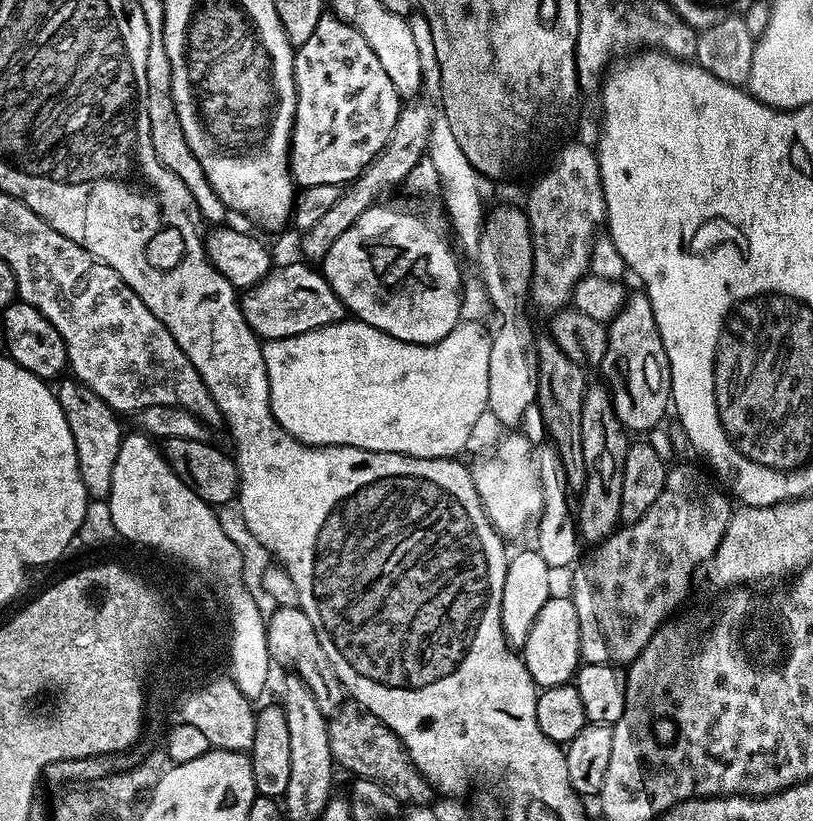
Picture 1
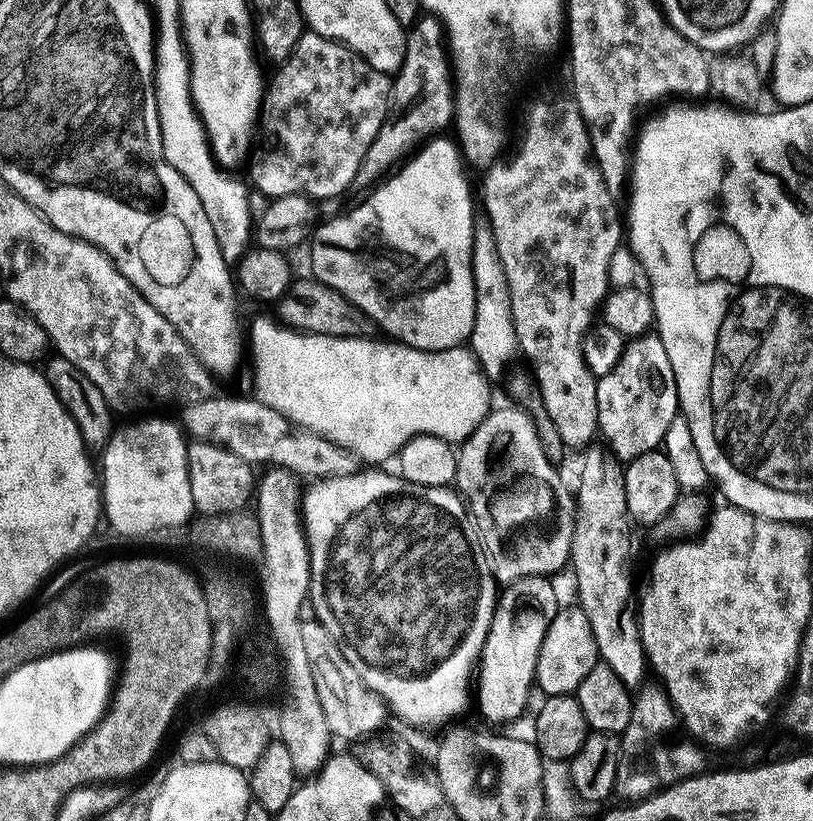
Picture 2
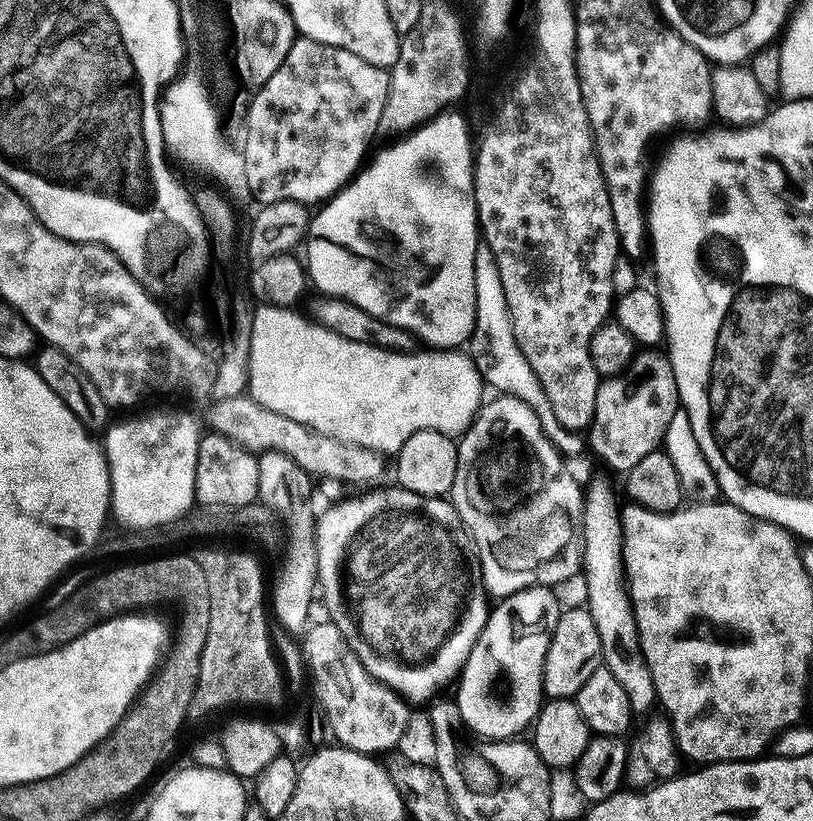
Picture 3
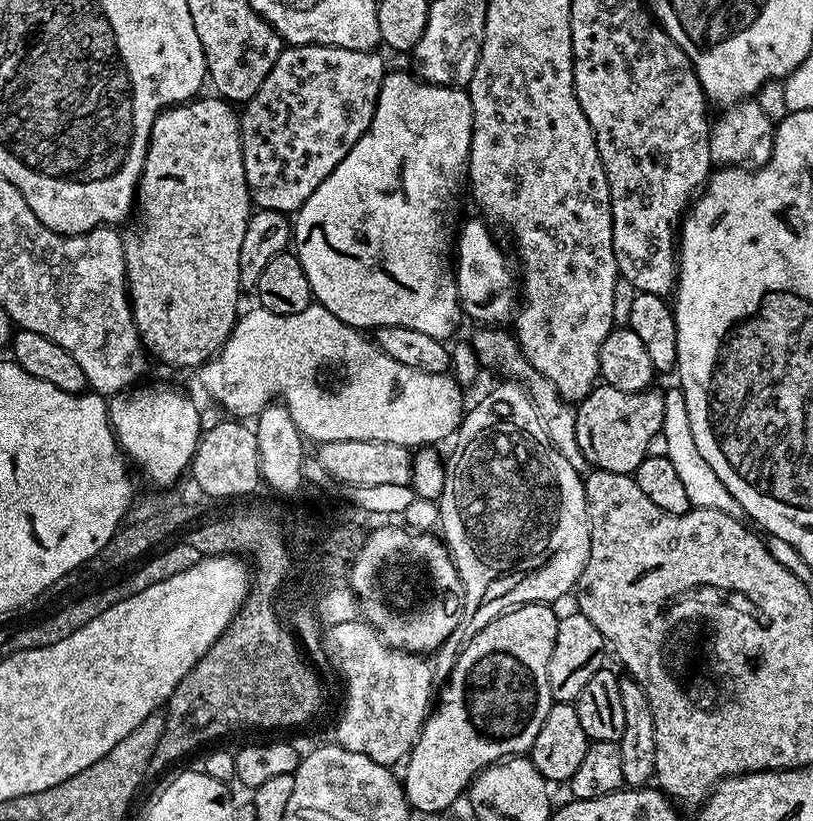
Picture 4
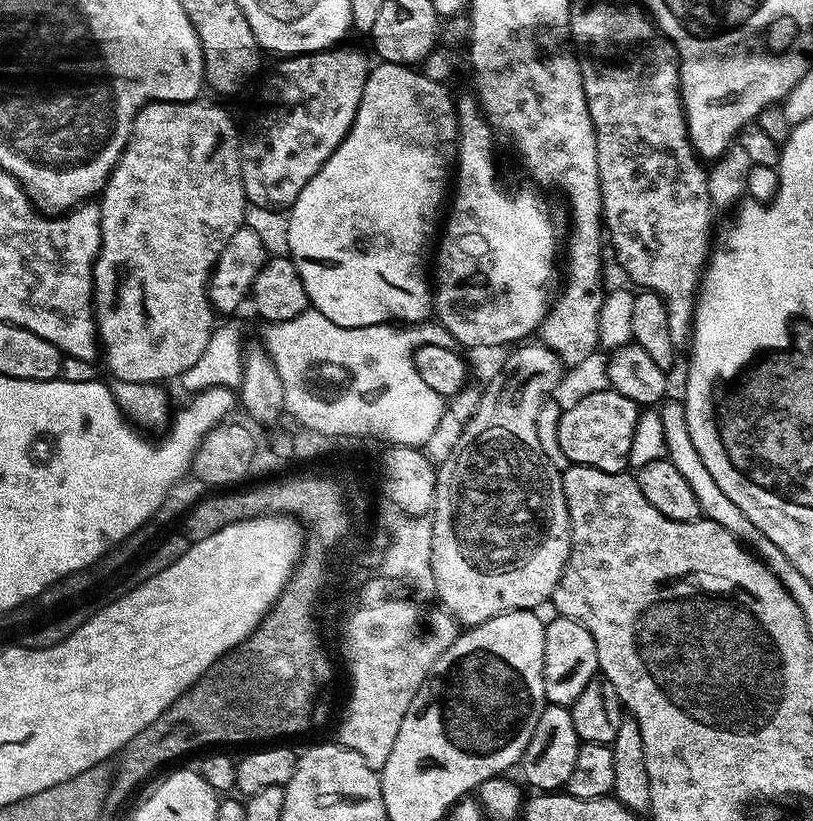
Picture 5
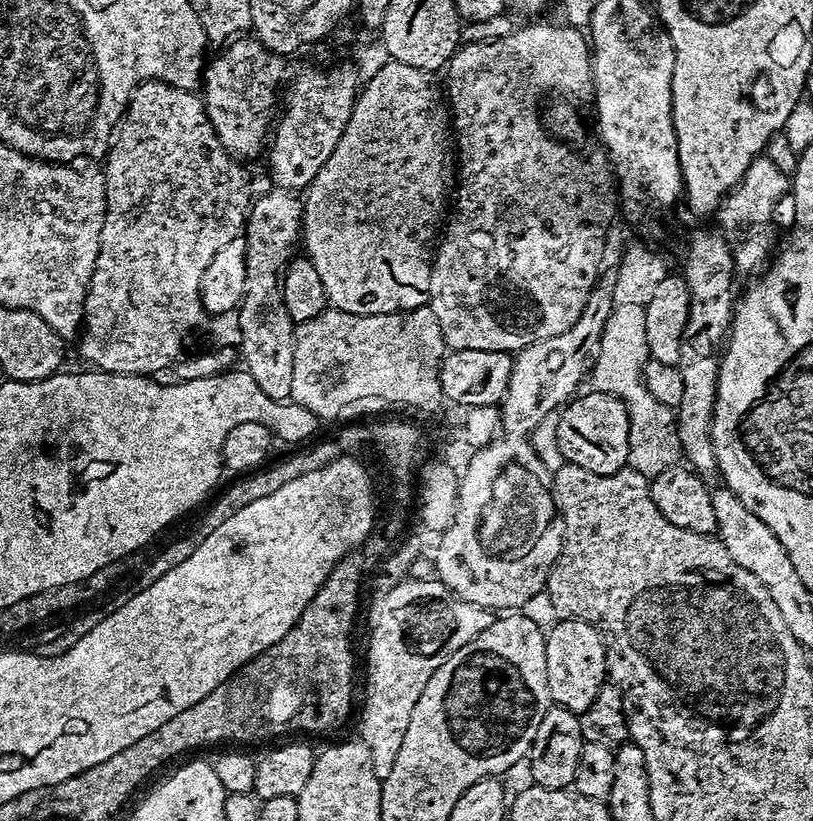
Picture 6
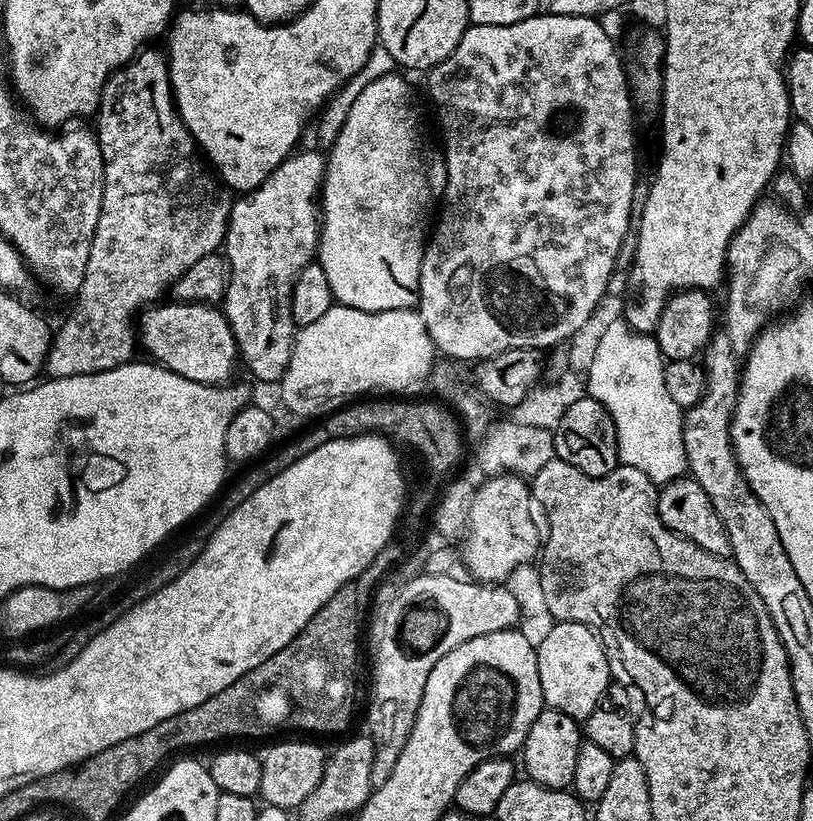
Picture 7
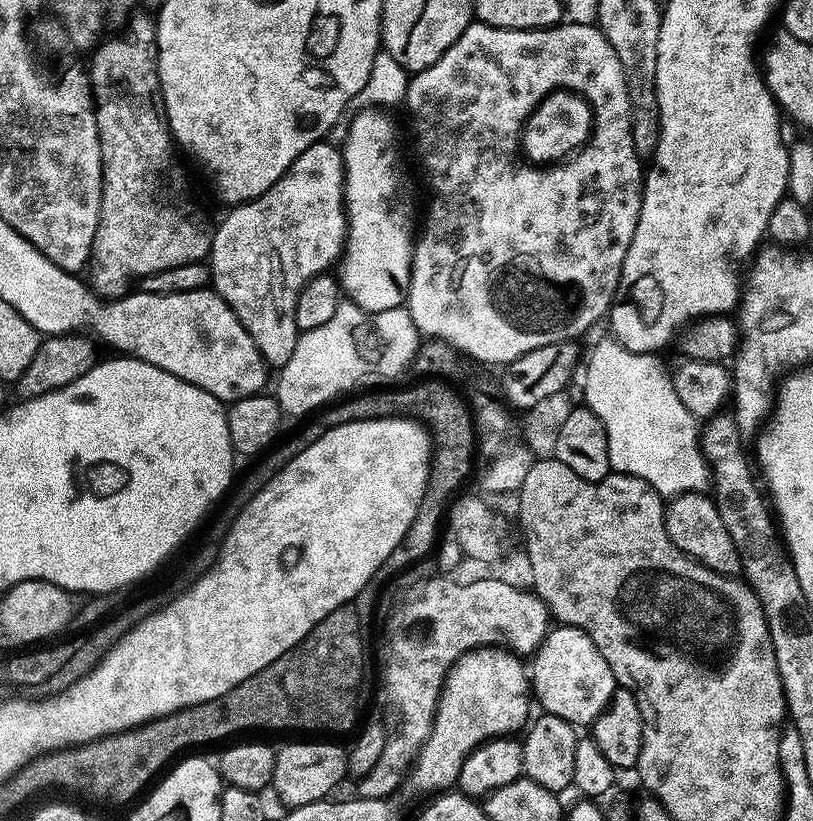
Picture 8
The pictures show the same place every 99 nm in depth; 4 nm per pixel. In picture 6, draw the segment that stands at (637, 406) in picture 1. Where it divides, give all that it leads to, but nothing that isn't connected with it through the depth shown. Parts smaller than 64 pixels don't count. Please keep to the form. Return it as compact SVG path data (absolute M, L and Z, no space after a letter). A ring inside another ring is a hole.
M589 390L585 396L580 394L569 400L559 409L559 414L558 449L567 463L599 476L614 474L628 464L630 422L624 401L608 392Z

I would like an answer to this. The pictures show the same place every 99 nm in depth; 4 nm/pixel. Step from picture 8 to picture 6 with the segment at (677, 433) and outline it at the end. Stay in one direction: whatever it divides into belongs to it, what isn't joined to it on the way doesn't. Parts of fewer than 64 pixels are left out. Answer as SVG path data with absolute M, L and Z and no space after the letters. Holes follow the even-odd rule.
M623 303L613 307L602 330L598 353L590 370L590 380L596 383L593 384L595 391L608 392L628 405L628 464L634 471L651 478L673 467L681 459L682 453L676 433L675 411L658 402L644 381L645 364L649 359L644 305Z

